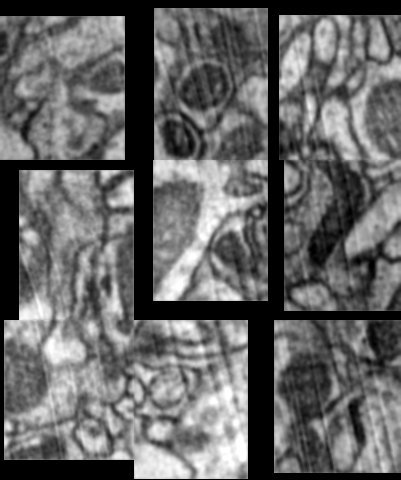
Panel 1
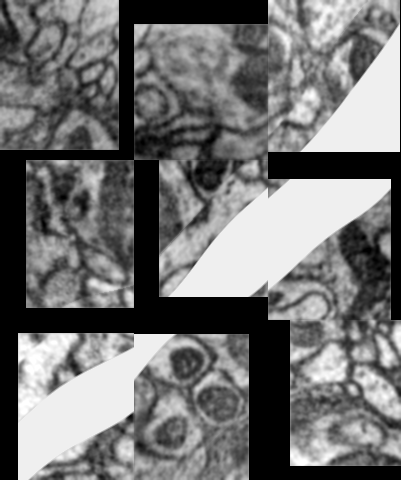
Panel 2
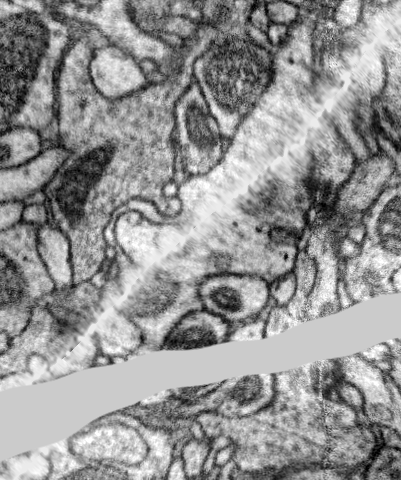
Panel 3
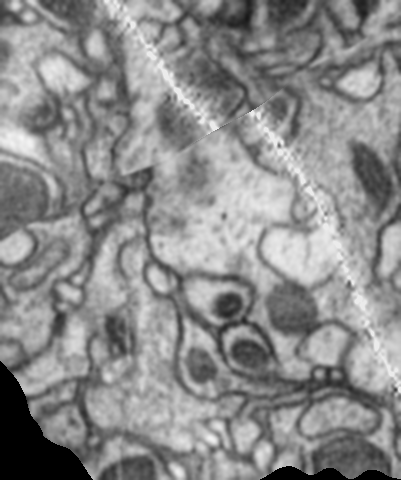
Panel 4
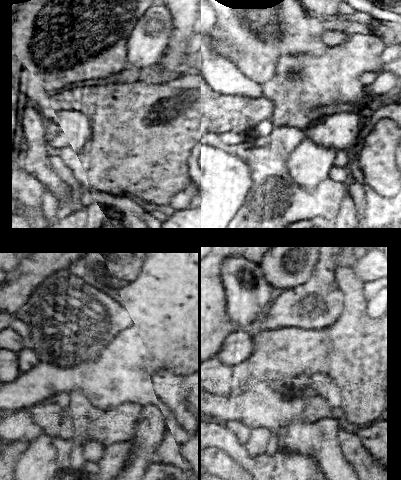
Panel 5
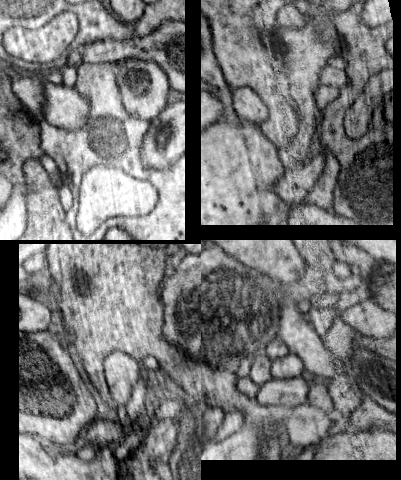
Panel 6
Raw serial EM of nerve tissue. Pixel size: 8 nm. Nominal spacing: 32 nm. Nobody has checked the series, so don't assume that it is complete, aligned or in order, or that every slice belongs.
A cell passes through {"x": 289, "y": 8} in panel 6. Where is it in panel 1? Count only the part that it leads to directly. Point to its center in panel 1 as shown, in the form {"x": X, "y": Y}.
{"x": 19, "y": 119}

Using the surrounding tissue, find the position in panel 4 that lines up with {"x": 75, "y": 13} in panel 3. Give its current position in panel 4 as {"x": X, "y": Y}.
{"x": 400, "y": 35}

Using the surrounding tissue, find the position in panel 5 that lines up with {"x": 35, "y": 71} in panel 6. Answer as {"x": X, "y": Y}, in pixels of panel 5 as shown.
{"x": 355, "y": 142}

